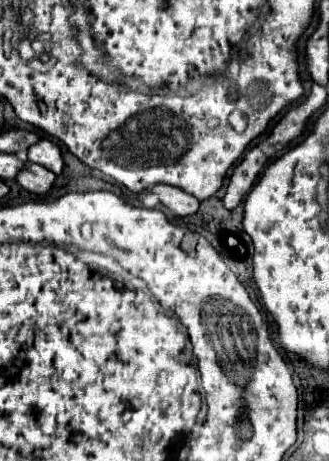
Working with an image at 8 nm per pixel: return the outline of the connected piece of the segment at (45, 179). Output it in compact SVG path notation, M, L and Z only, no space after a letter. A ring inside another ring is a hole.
M26 162L22 166L22 172L18 172L16 176L16 182L28 190L28 192L34 192L34 194L46 194L50 188L52 188L52 182L54 182L56 174L38 166L38 164L32 164L32 162Z

